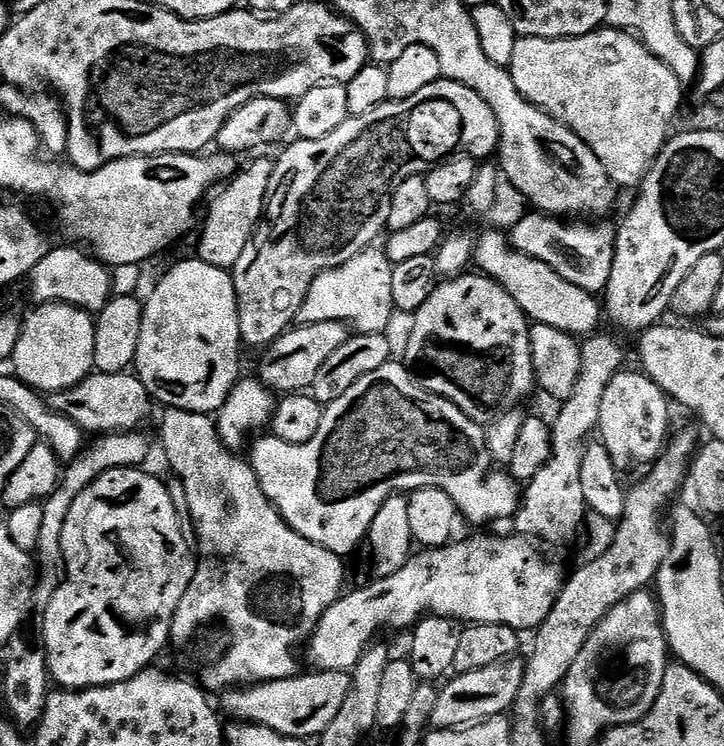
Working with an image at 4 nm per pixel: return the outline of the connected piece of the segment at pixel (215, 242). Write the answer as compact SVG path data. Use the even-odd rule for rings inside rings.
M271 159L256 160L249 168L241 167L236 175L221 187L225 188L216 197L211 197L212 205L208 208L204 229L200 232L199 259L206 261L210 266L229 270L235 268L238 258L242 258L242 250L246 250L246 246L252 243L252 237L260 227L273 167Z

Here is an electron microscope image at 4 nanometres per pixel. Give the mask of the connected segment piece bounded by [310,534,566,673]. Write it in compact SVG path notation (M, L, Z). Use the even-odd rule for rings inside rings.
M511 534L512 536L476 536L473 540L460 540L449 542L442 548L426 548L417 551L415 554L408 557L406 566L402 566L402 570L398 570L389 576L381 576L373 579L373 584L368 584L365 588L360 588L357 592L352 590L345 591L344 595L336 600L334 606L330 606L330 610L326 610L326 614L321 618L316 633L312 635L310 641L310 649L312 648L312 660L317 669L321 672L346 672L351 673L356 664L362 658L362 654L367 648L377 639L376 636L380 632L380 628L405 628L411 629L421 618L431 614L433 616L447 616L457 622L471 622L473 624L508 624L511 628L517 630L535 630L540 627L540 624L550 614L550 610L554 610L554 602L558 602L558 594L562 594L564 582L566 579L566 571L560 564L555 564L552 560L547 560L542 553L539 552L537 545L533 541L519 535Z

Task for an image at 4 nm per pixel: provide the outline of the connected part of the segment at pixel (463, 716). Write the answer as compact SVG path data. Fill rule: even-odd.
M513 658L505 660L503 664L486 666L482 670L453 675L447 681L449 684L440 688L438 703L434 706L434 714L430 721L431 727L436 730L455 728L478 724L481 720L488 720L491 716L505 715L516 703L516 695L522 686L524 677L524 666L523 659Z

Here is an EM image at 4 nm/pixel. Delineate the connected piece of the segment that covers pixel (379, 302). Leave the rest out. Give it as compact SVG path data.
M373 246L364 251L364 255L350 258L350 262L318 274L310 286L299 319L305 324L338 320L352 326L357 324L360 332L387 333L388 323L394 317L390 294L392 266L388 255L379 247Z

